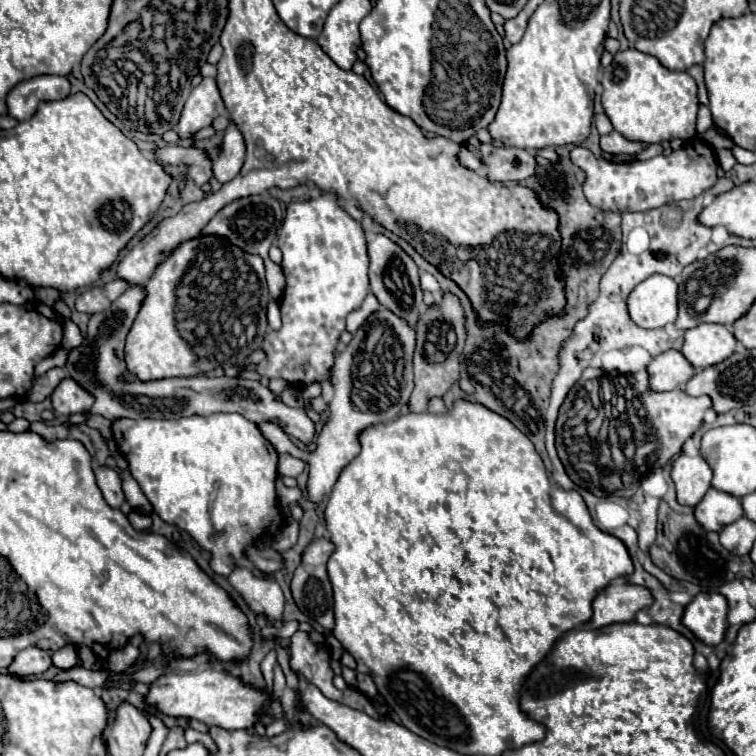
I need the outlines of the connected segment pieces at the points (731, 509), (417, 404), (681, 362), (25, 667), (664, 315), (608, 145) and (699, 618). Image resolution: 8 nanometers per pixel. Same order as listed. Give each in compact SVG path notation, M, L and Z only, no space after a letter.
M709 488L705 498L695 506L695 518L703 530L719 532L727 524L739 520L743 516L743 508L739 498Z
M417 330L417 348L415 348L415 390L411 394L411 410L425 412L427 400L433 396L443 396L451 384L459 378L459 354L449 354L443 360L431 360L431 354L425 350L425 330Z
M667 350L651 360L647 366L649 386L655 392L683 388L685 382L695 374L695 368L685 360L679 350Z
M29 646L17 654L9 672L15 676L39 676L51 666L51 652L45 652L37 646Z
M663 274L637 284L629 298L627 310L631 320L641 328L663 328L677 318L677 282Z
M611 132L607 136L601 136L601 150L609 154L639 154L647 148L647 144L637 144L625 140L619 132Z
M715 592L697 594L683 610L683 626L707 646L717 646L727 630L727 600Z

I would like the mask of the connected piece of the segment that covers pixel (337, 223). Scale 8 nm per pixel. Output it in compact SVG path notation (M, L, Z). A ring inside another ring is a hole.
M321 192L319 198L307 202L291 202L285 212L285 220L279 232L279 248L283 252L283 274L287 286L281 294L283 326L279 332L269 332L263 342L267 358L257 366L257 372L267 378L283 378L289 384L309 384L315 380L327 380L333 366L337 338L345 330L345 318L357 310L369 292L369 256L363 228L341 206L339 196L333 192Z

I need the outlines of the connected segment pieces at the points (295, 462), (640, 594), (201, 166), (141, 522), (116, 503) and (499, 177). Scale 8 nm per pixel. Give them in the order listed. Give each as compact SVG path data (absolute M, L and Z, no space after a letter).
M281 454L279 456L279 474L283 476L291 476L297 478L303 470L305 470L306 463L299 458L293 458L291 454Z
M625 580L605 586L593 598L593 616L587 622L591 628L603 628L617 622L631 622L635 614L647 608L653 602L653 596L647 588L633 586Z
M165 146L155 148L155 154L169 164L175 166L187 166L189 176L193 176L193 182L203 186L213 178L213 162L209 154L195 146Z
M133 510L129 516L129 522L131 522L131 526L135 528L135 530L141 530L141 532L145 532L145 530L149 530L152 525L152 518L149 514L143 514L143 512L137 512L137 510Z
M101 466L101 468L95 470L95 476L97 476L97 486L101 488L105 502L107 502L111 508L119 508L119 506L125 502L119 474L117 474L115 470L107 468L107 466Z
M485 144L479 146L479 158L487 168L491 182L519 182L535 174L535 156L523 148Z

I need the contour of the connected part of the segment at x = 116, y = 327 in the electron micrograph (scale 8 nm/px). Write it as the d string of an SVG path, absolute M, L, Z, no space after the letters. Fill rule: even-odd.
M141 286L127 288L105 312L93 314L87 328L85 344L73 348L67 356L65 368L69 376L83 386L93 398L93 412L101 414L107 420L117 418L167 418L177 420L183 416L199 414L209 416L215 412L239 412L247 420L255 424L275 422L281 426L285 434L291 434L307 444L309 450L315 450L313 440L313 422L301 408L291 408L275 398L275 394L263 386L261 382L251 382L243 378L207 378L207 376L193 376L193 378L163 378L151 382L137 382L137 380L123 380L125 376L125 360L123 360L123 346L125 336L139 312L139 306L145 298Z

